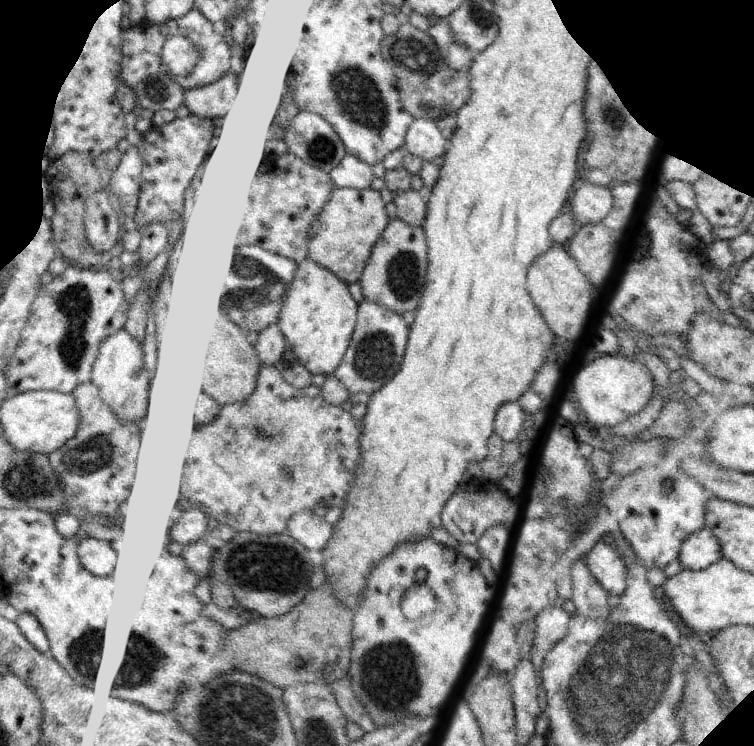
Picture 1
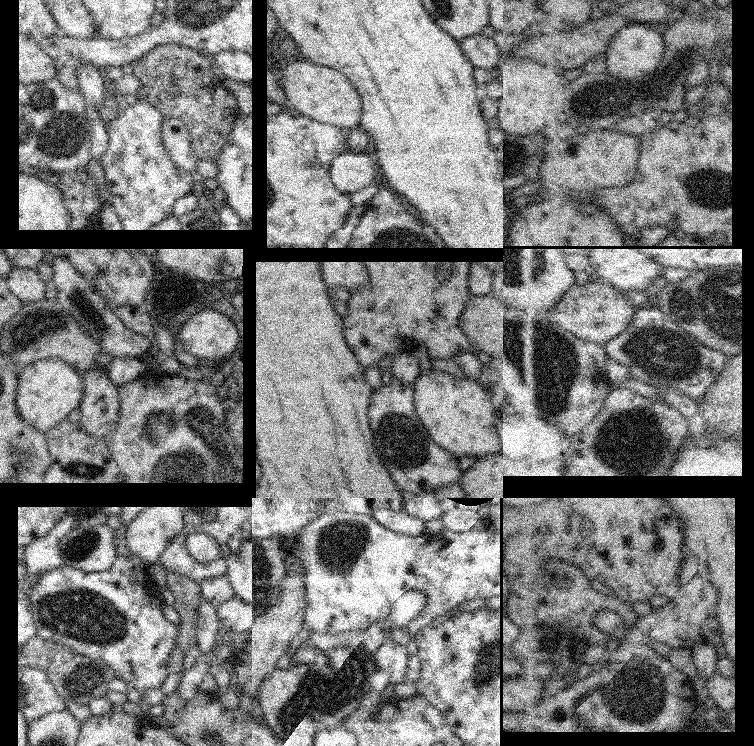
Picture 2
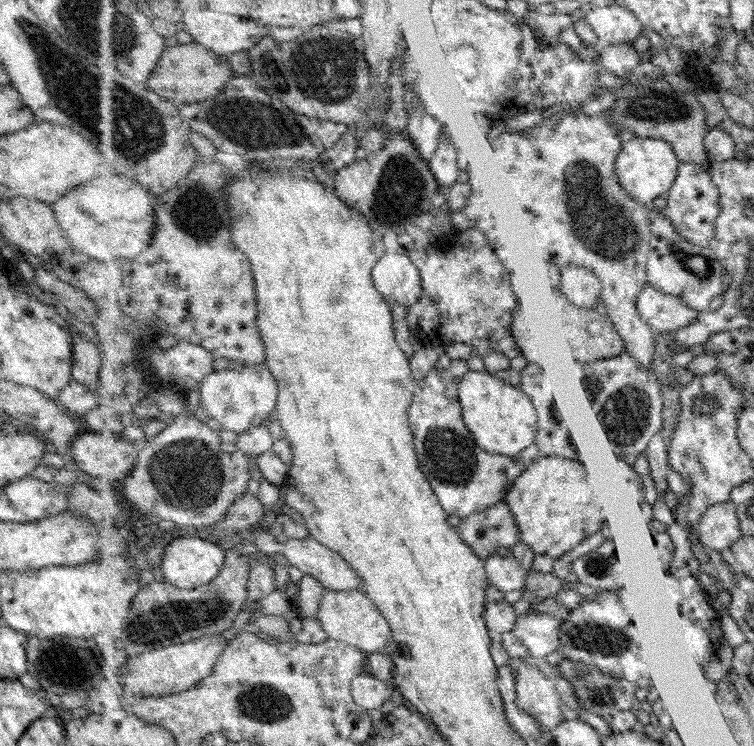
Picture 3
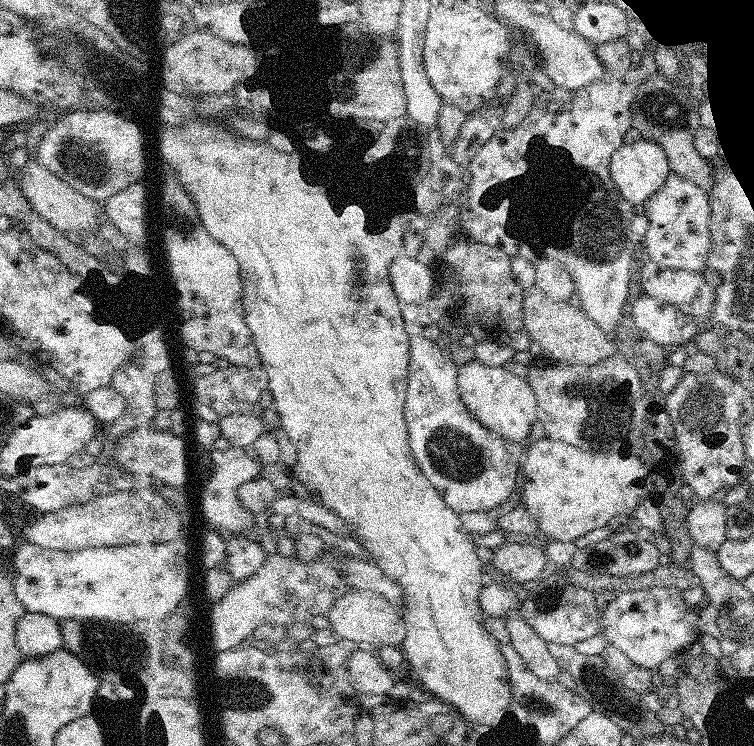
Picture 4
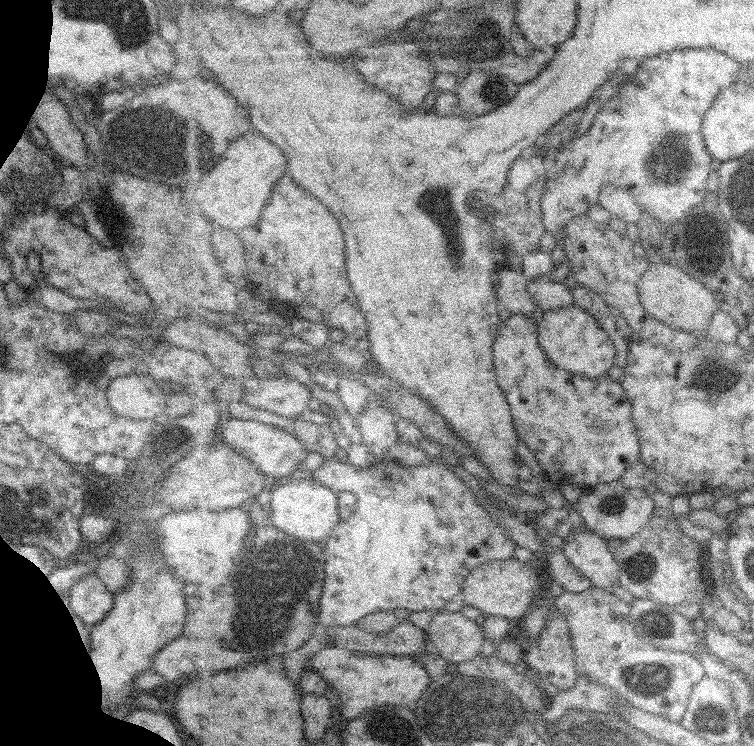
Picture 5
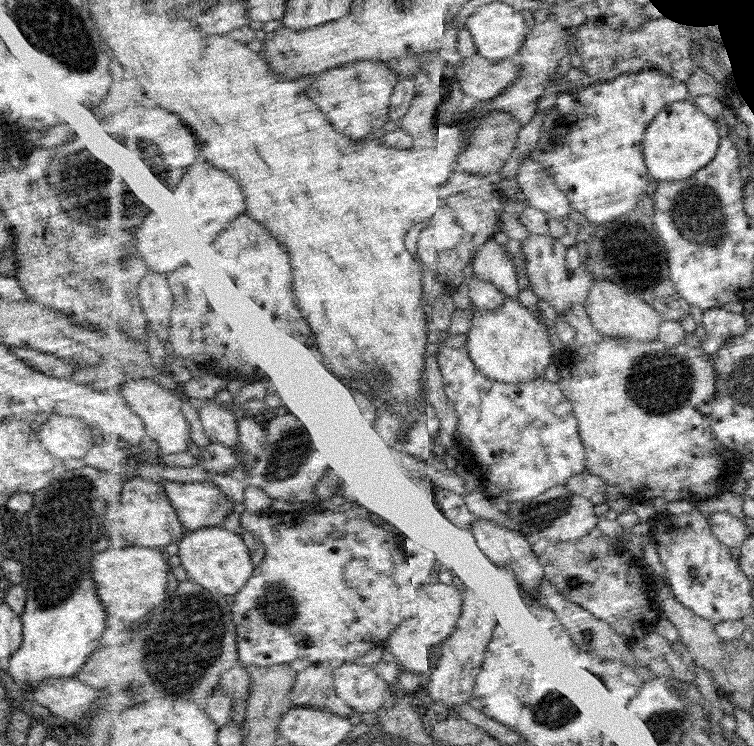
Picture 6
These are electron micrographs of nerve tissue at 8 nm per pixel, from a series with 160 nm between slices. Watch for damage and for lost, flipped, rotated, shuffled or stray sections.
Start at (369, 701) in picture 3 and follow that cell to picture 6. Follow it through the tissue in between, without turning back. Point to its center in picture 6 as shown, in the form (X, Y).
(361, 686)

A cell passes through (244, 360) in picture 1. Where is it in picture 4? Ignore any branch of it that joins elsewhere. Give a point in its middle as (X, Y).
(569, 336)

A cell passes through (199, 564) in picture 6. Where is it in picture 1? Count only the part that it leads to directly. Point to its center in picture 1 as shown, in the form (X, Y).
(606, 389)

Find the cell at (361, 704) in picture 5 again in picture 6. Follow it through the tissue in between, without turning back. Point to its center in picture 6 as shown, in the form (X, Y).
(319, 732)

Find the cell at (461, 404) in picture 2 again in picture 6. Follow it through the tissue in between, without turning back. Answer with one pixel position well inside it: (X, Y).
(509, 345)

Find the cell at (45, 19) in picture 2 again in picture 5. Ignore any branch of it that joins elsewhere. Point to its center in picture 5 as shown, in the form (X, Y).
(619, 202)

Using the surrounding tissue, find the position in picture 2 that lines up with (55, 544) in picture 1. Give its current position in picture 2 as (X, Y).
(451, 583)

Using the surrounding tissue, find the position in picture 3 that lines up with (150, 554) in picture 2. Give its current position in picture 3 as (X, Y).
(702, 561)

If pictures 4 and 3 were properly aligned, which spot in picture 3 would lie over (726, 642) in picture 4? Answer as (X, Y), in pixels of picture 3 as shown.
(752, 634)

